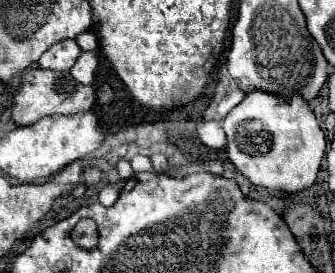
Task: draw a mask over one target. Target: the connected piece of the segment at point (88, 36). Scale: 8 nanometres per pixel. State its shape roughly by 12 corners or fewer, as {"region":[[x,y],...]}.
{"region":[[92,32],[76,38],[80,50],[96,50],[98,42]]}

